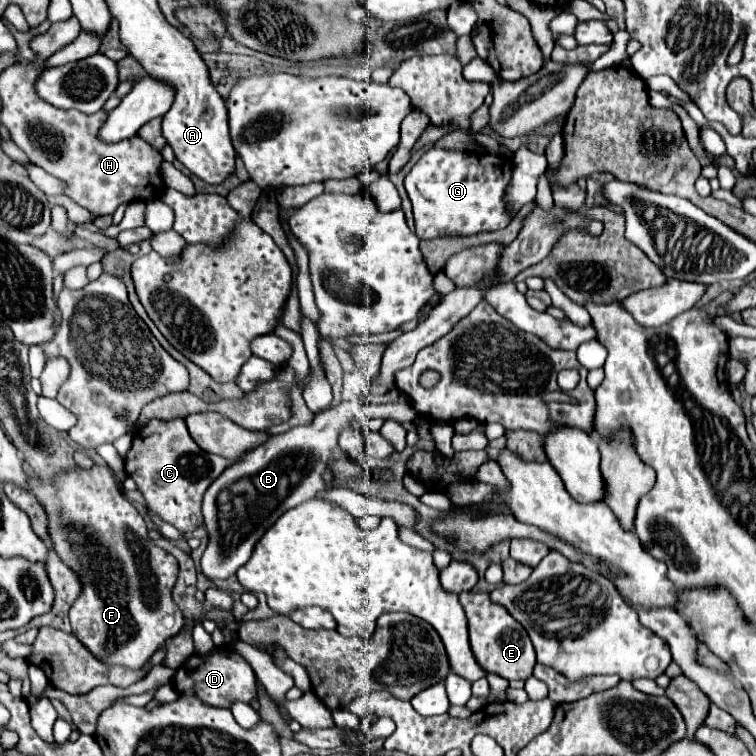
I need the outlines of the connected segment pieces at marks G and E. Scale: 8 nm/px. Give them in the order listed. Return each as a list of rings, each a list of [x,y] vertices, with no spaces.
[[[438,146],[430,148],[406,174],[404,186],[414,206],[414,222],[418,238],[436,236],[472,236],[478,232],[494,232],[508,226],[504,208],[504,188],[512,178],[512,164],[504,156],[450,152]]]
[[[464,592],[464,596],[460,596],[460,604],[468,618],[470,648],[476,662],[482,666],[482,670],[490,674],[498,674],[506,680],[528,680],[536,664],[536,652],[522,624],[518,620],[512,620],[512,616],[504,612],[504,608],[492,604],[488,600],[488,594]]]

